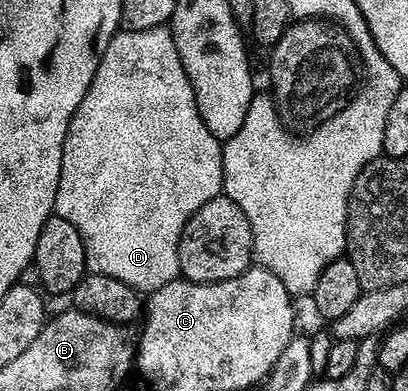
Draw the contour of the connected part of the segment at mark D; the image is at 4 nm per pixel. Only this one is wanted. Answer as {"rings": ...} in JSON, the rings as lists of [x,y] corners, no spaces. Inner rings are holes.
{"rings":[[[169,26],[148,29],[147,31],[123,30],[115,35],[108,45],[104,57],[100,61],[100,69],[80,105],[76,109],[76,117],[72,117],[72,125],[68,129],[68,137],[64,141],[64,161],[60,173],[60,189],[56,193],[54,215],[68,221],[68,225],[76,225],[86,250],[86,269],[89,274],[116,277],[116,281],[124,281],[124,285],[132,285],[132,289],[143,293],[153,293],[164,289],[164,285],[174,282],[181,276],[180,253],[181,237],[190,219],[208,201],[219,198],[222,190],[222,148],[212,133],[208,133],[208,125],[200,117],[200,109],[196,105],[196,93],[192,89],[192,81],[188,81],[188,73],[180,61],[180,53],[176,49],[173,30]]]}

